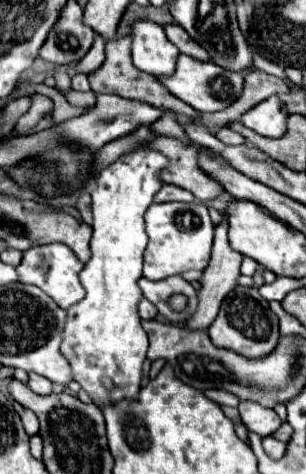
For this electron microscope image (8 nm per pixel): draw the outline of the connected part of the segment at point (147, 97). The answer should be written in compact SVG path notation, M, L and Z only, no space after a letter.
M123 35L123 37L117 37L117 39L107 39L107 43L105 43L105 63L101 63L101 67L97 71L93 71L93 75L87 75L89 83L91 83L91 89L97 91L97 93L113 93L113 95L127 97L127 99L137 99L137 101L143 101L143 103L149 103L149 105L161 107L161 109L173 109L175 113L189 115L189 117L197 115L197 111L193 107L189 107L187 103L177 99L153 75L143 73L137 67L133 67L133 63L131 63L131 43L133 43L131 35Z

